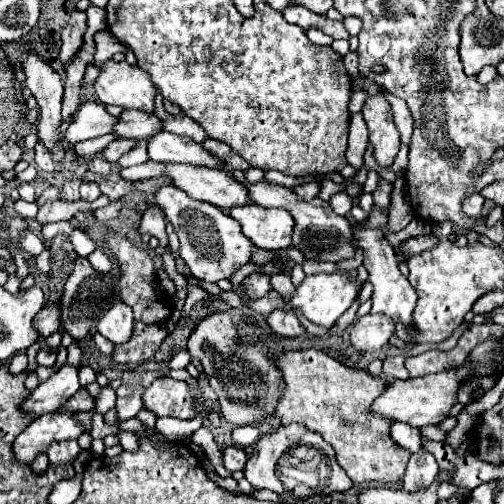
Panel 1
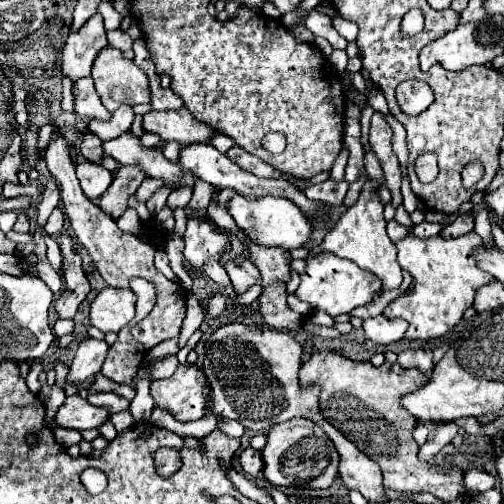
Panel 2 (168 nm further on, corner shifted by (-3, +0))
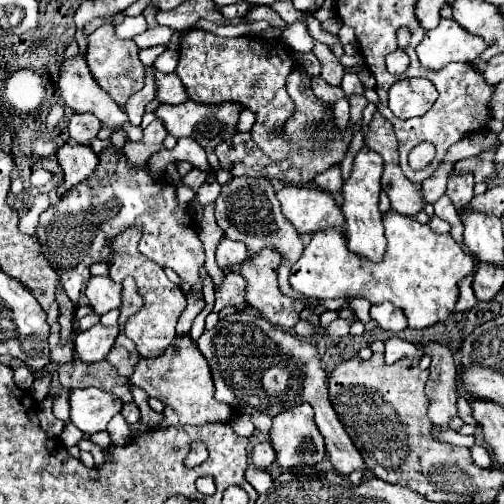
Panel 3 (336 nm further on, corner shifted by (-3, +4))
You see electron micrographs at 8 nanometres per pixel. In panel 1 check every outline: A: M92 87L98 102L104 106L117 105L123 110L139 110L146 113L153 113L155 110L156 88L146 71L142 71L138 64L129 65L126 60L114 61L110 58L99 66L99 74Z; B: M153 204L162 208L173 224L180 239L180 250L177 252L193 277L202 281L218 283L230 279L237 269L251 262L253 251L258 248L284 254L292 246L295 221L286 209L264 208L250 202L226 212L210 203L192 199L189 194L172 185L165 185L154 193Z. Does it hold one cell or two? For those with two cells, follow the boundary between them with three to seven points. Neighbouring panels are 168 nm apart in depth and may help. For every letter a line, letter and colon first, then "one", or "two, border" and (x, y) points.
A: one
B: two, border (227, 212), (237, 222), (241, 232), (256, 248)

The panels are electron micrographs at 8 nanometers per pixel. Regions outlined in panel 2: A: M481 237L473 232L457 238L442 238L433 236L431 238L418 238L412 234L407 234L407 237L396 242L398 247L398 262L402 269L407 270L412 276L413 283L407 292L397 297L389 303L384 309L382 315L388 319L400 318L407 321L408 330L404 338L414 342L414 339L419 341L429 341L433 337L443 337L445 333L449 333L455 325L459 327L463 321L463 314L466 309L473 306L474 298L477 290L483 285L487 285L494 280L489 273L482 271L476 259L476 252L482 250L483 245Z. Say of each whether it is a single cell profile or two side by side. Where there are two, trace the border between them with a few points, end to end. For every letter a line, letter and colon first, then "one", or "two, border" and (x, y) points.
A: one

